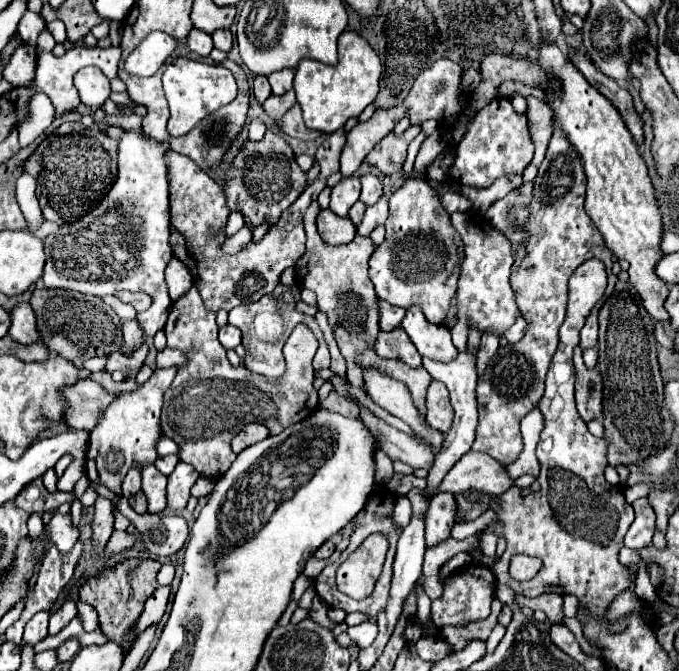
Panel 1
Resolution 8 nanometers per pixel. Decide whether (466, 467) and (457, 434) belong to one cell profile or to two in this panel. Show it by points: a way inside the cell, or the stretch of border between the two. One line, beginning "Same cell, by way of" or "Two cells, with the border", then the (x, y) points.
Two cells, with the border (433, 496), (433, 492), (439, 488), (447, 472), (466, 453), (472, 451)

